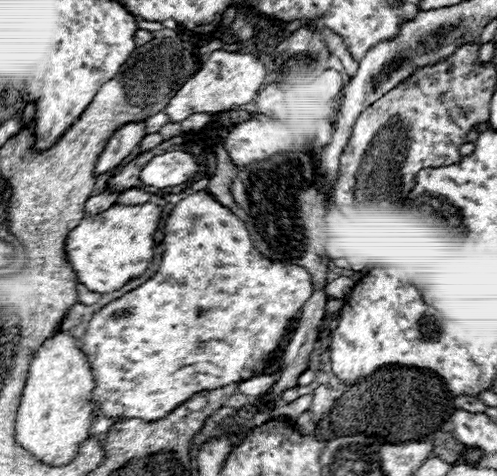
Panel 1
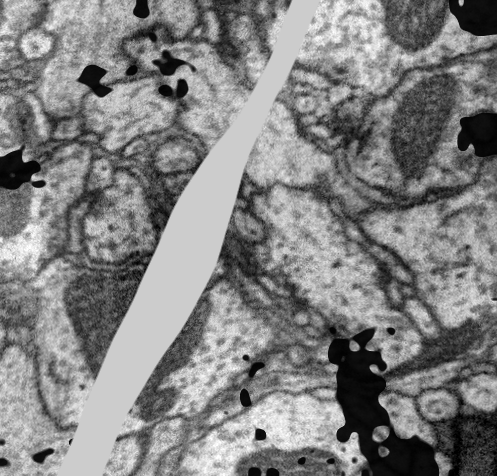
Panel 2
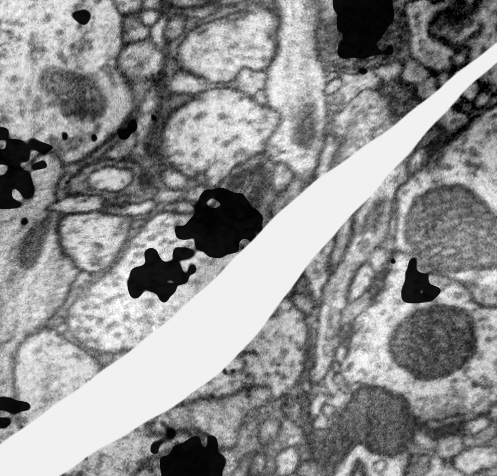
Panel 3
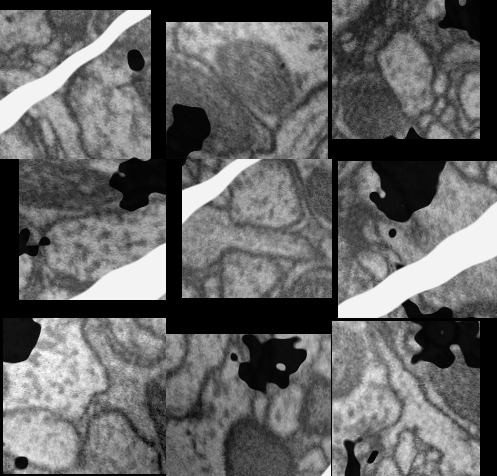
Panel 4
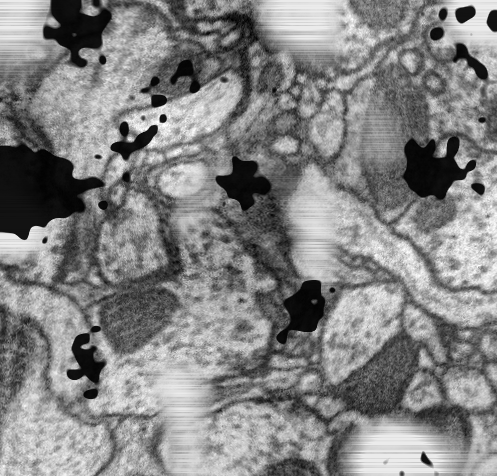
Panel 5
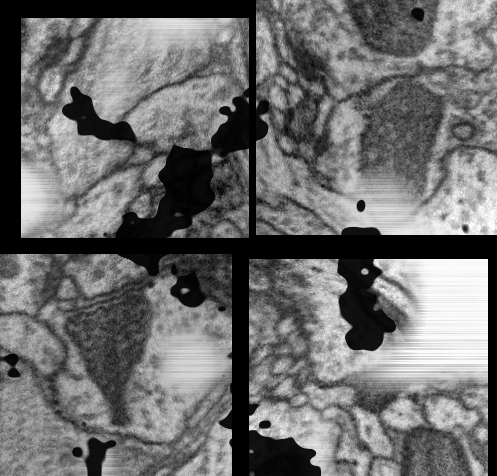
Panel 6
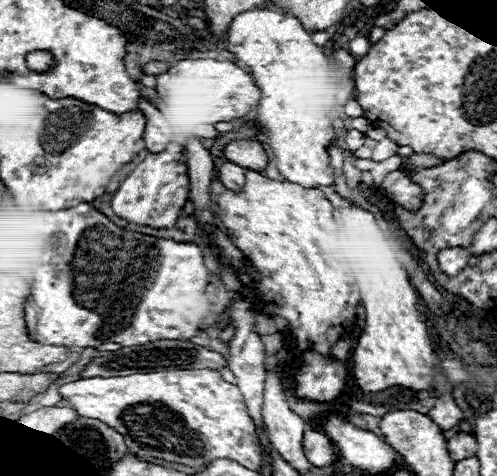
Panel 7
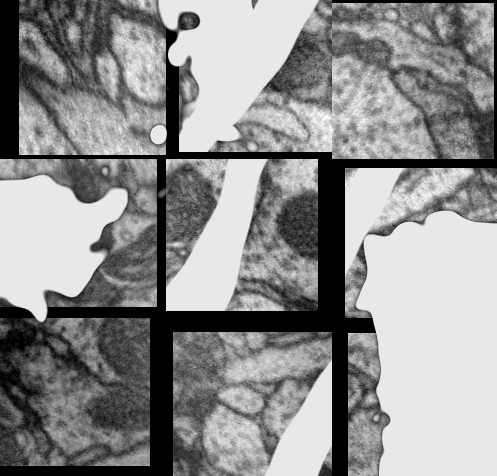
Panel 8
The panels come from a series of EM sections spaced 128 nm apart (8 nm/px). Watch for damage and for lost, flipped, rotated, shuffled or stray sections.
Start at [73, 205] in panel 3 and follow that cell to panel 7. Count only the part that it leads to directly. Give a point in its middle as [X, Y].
[158, 134]

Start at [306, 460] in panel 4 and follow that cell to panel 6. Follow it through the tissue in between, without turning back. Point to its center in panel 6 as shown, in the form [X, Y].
[370, 430]

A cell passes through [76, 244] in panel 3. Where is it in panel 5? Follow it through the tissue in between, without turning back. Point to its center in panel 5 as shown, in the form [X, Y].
[134, 240]

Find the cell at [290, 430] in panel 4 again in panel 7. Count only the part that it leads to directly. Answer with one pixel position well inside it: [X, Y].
[319, 449]

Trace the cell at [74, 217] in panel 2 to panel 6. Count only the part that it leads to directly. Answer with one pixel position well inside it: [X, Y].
[68, 291]

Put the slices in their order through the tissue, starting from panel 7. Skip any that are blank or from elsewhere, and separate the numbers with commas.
7, 2, 6, 5, 4, 1, 8, 3

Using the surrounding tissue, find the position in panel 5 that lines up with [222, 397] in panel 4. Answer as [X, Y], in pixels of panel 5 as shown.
[432, 333]

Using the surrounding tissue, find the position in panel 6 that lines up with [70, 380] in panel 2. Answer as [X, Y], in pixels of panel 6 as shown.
[75, 396]

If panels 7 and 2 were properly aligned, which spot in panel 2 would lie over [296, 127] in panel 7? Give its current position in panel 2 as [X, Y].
[218, 108]

